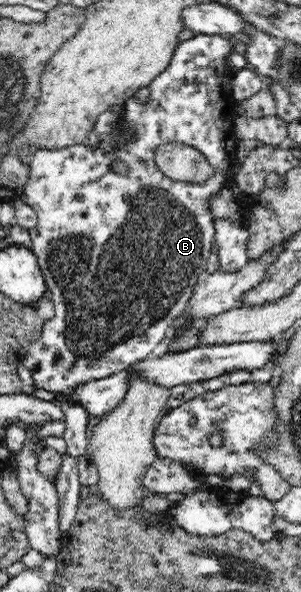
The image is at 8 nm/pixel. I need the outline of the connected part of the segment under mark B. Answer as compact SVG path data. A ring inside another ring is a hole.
M195 34L188 40L180 41L166 70L164 70L162 74L154 77L154 80L151 80L151 84L149 85L150 100L148 100L146 104L141 104L141 102L135 100L134 97L131 97L125 102L126 116L124 116L122 123L124 123L126 129L132 129L134 133L138 133L138 136L136 139L130 139L129 143L126 143L126 148L122 148L120 152L114 152L113 155L109 154L109 152L104 152L100 142L96 144L94 150L91 150L89 146L86 146L85 142L82 142L75 146L62 149L38 149L36 144L22 144L23 146L20 148L18 154L16 154L16 156L19 156L20 163L28 168L29 174L28 181L24 185L23 190L24 203L31 206L37 214L37 224L35 228L30 229L30 239L32 240L30 249L36 255L37 263L41 268L41 273L47 284L48 297L52 299L55 310L55 315L52 320L41 323L41 332L26 351L21 363L27 370L30 370L36 387L42 388L42 390L48 390L48 392L62 394L63 396L63 402L60 406L62 406L65 414L64 421L66 423L66 430L62 438L66 441L67 449L65 454L61 456L61 465L59 466L59 471L54 480L56 491L58 491L58 497L60 497L58 505L60 505L60 534L62 534L62 536L66 536L67 530L74 522L80 497L84 493L80 485L80 478L78 477L78 458L86 454L89 443L89 440L86 439L86 428L88 428L86 425L90 418L92 418L90 414L85 411L85 408L81 408L81 405L73 400L72 392L76 391L82 383L113 376L116 372L130 369L134 363L146 359L146 356L148 356L148 354L154 350L154 347L158 346L160 340L164 338L166 328L174 325L174 322L187 310L189 300L194 294L201 274L206 271L207 260L215 246L215 219L210 214L209 200L219 190L222 190L224 187L232 186L233 178L231 178L231 173L235 166L237 156L238 138L234 133L234 116L238 106L233 99L231 84L235 71L232 69L232 66L228 64L228 60L226 59L228 54L232 54L236 42L239 42L239 40L232 36L209 34ZM172 142L181 142L182 144L188 144L194 149L198 149L198 151L208 159L210 167L214 169L215 173L213 176L202 184L174 181L166 177L166 175L158 169L158 166L156 166L154 156L158 146L161 144L170 144ZM114 162L124 162L127 165L124 173L118 174L116 170L113 170Z

